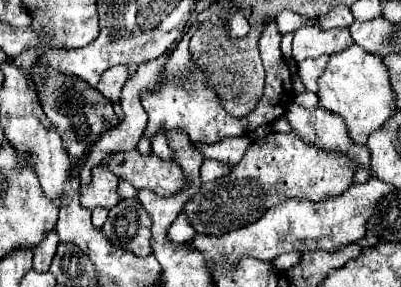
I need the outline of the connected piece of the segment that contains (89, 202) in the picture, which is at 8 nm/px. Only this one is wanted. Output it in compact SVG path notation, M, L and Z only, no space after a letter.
M95 167L91 171L91 183L81 187L81 205L87 209L95 209L97 205L105 209L115 207L119 203L117 183L119 179L107 167Z

